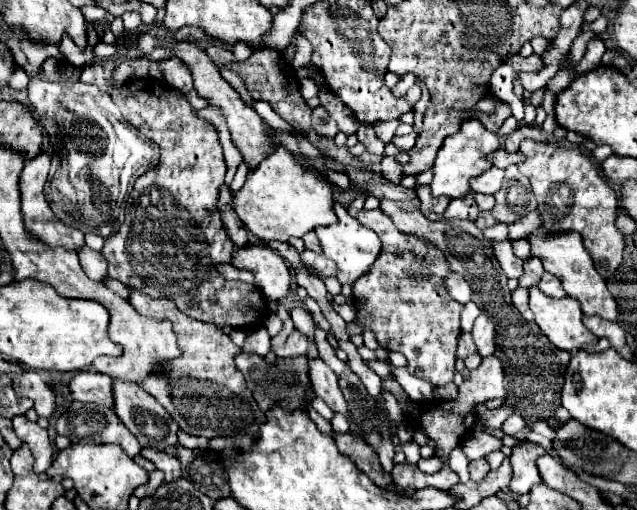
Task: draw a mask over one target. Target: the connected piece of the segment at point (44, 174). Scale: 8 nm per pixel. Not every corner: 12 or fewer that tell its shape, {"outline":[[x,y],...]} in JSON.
{"outline":[[50,155],[20,173],[28,235],[80,251],[84,233],[64,225],[44,199]]}

